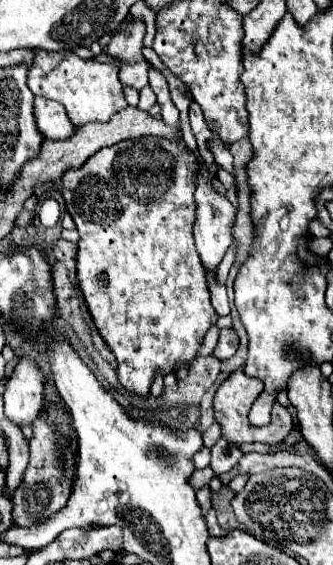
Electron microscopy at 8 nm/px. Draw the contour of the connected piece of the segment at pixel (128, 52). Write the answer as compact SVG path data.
M131 20L123 32L115 32L107 44L107 54L119 62L119 80L123 86L141 90L147 84L149 62L143 58L145 22Z

